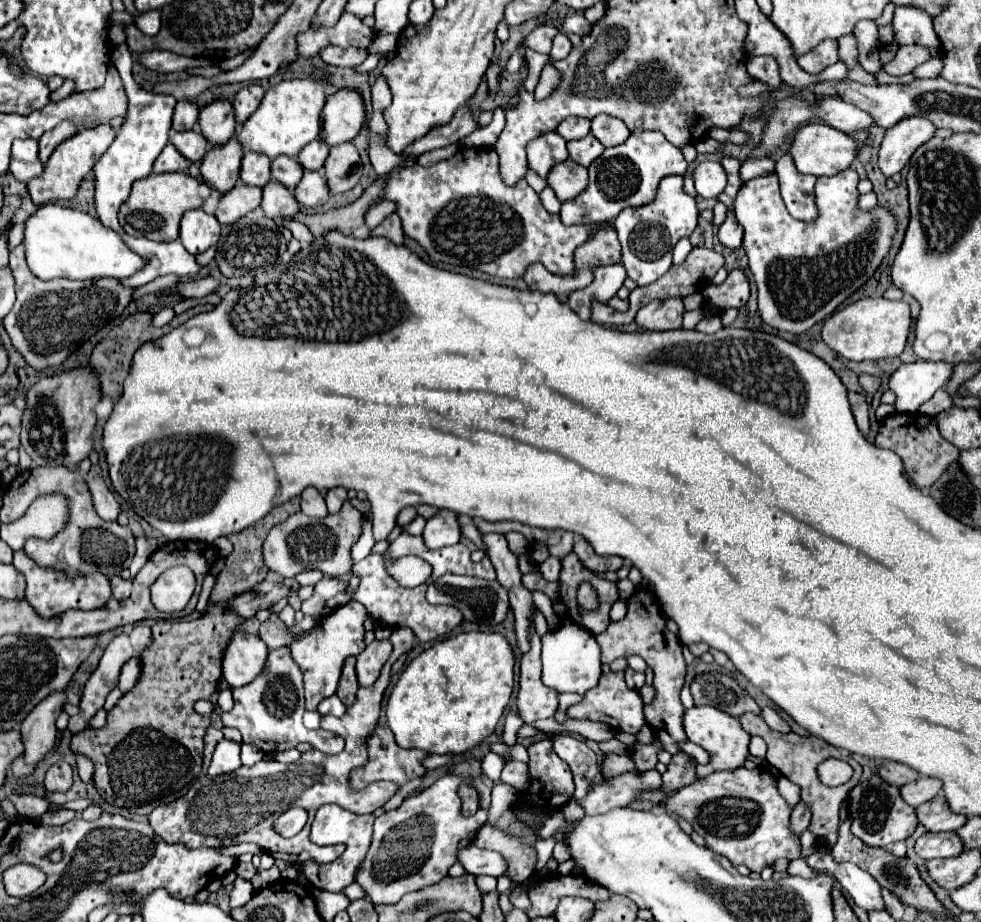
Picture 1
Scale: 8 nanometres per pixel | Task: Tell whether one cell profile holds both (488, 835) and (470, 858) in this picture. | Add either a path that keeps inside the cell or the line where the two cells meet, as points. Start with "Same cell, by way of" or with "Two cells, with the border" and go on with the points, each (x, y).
Two cells, with the border (474, 844), (478, 847), (481, 847), (482, 849), (489, 849), (501, 853), (504, 856), (504, 859), (508, 861), (509, 867), (507, 875)

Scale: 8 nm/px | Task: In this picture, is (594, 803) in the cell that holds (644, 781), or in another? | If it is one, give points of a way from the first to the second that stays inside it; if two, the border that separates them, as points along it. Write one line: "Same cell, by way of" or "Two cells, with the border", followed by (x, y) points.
Same cell, by way of (639, 786), (613, 790)

